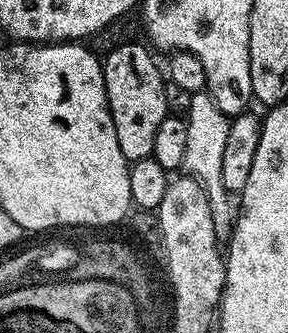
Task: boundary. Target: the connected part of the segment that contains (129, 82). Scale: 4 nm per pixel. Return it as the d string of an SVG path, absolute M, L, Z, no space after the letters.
M123 42L102 59L105 92L117 128L117 142L128 163L152 157L157 128L161 128L161 120L169 116L164 71L160 63L159 66L155 63L152 51L144 46L139 42Z

